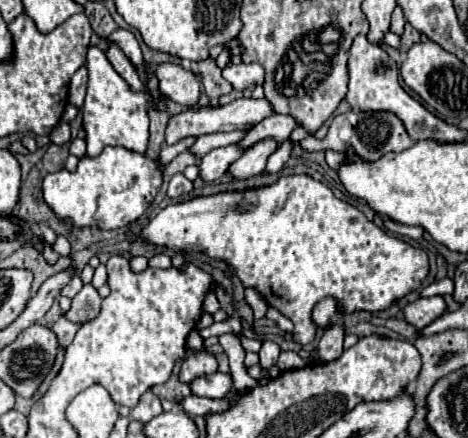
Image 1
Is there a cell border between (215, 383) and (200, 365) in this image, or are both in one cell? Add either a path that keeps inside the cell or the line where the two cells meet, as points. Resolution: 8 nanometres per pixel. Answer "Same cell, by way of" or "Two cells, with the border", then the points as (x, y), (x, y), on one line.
Two cells, with the border (189, 385), (196, 378), (201, 378), (202, 376), (209, 376), (210, 374), (214, 374), (214, 372), (218, 371)

